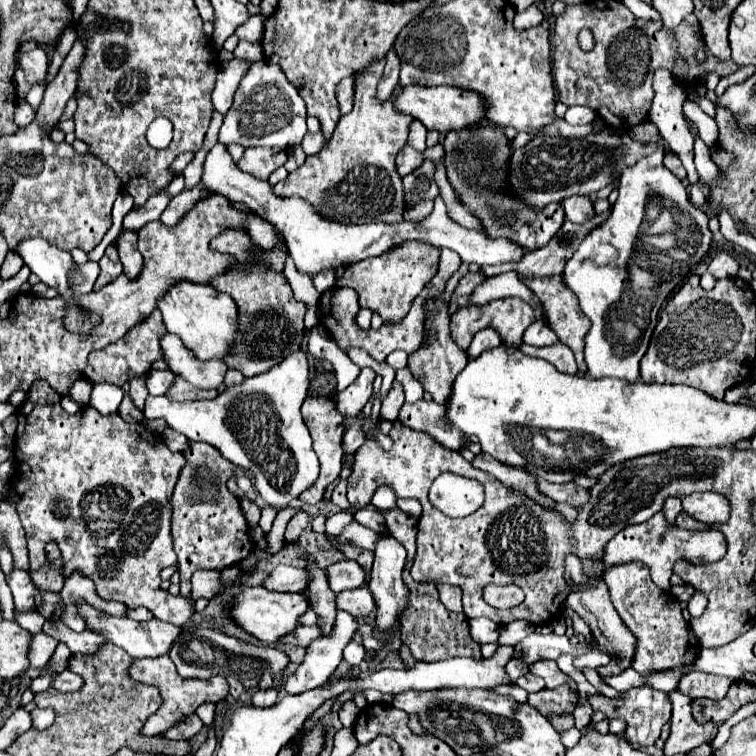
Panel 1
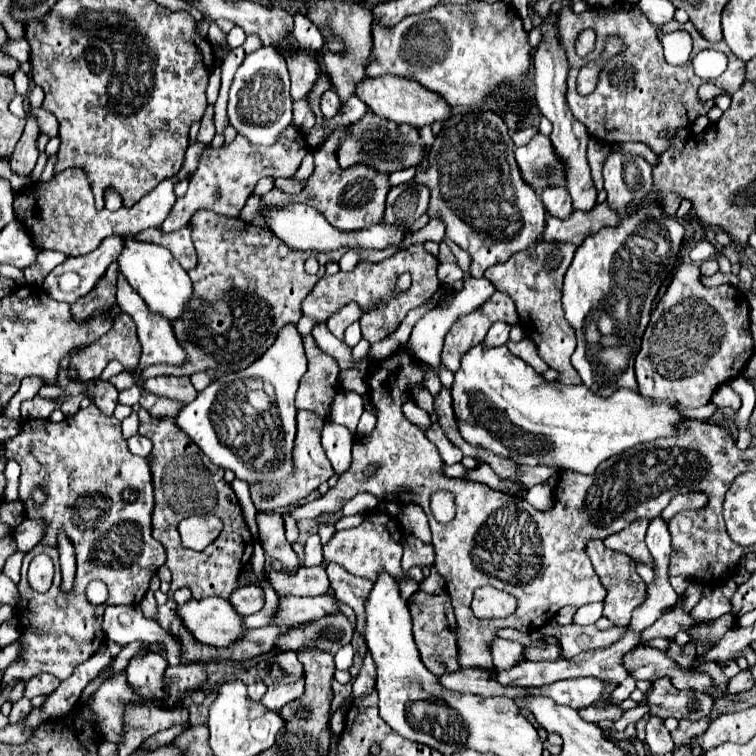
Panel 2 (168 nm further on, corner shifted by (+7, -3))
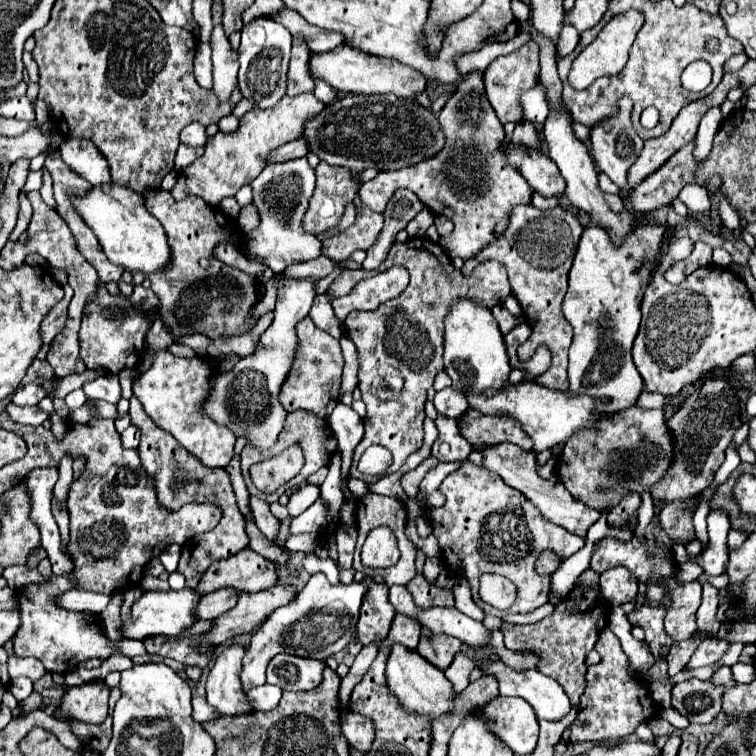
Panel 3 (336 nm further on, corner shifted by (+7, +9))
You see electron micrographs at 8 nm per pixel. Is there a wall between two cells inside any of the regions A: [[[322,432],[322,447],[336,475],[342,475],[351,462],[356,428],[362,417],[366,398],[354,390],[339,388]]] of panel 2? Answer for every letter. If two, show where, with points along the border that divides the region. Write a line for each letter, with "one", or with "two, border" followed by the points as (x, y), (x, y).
A: two, border (328, 420), (344, 425), (355, 436)

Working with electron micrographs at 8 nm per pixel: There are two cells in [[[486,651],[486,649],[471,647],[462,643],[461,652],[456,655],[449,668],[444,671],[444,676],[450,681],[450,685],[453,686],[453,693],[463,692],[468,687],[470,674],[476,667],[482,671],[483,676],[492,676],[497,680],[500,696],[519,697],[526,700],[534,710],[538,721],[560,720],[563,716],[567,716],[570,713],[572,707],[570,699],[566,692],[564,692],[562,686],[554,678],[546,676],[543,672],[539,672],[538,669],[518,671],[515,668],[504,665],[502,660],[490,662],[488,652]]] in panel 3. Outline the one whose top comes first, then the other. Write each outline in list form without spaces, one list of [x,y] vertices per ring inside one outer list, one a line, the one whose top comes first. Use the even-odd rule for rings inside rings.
[[[462,643],[461,652],[456,655],[449,668],[444,671],[444,676],[450,681],[450,685],[453,686],[453,693],[455,694],[463,692],[468,687],[470,674],[475,668],[474,660],[471,660],[469,656],[462,653],[470,647],[470,645]]]
[[[470,647],[462,653],[469,656],[471,660],[474,660],[474,666],[482,671],[483,676],[492,676],[498,682],[498,689],[500,689],[499,695],[502,697],[519,697],[532,707],[540,720],[560,720],[563,716],[567,716],[571,710],[570,699],[566,692],[564,692],[562,686],[554,680],[551,676],[546,676],[543,672],[539,672],[538,669],[528,669],[525,671],[518,671],[515,668],[510,668],[504,665],[502,660],[494,660],[490,662],[488,658],[488,652],[486,649]]]

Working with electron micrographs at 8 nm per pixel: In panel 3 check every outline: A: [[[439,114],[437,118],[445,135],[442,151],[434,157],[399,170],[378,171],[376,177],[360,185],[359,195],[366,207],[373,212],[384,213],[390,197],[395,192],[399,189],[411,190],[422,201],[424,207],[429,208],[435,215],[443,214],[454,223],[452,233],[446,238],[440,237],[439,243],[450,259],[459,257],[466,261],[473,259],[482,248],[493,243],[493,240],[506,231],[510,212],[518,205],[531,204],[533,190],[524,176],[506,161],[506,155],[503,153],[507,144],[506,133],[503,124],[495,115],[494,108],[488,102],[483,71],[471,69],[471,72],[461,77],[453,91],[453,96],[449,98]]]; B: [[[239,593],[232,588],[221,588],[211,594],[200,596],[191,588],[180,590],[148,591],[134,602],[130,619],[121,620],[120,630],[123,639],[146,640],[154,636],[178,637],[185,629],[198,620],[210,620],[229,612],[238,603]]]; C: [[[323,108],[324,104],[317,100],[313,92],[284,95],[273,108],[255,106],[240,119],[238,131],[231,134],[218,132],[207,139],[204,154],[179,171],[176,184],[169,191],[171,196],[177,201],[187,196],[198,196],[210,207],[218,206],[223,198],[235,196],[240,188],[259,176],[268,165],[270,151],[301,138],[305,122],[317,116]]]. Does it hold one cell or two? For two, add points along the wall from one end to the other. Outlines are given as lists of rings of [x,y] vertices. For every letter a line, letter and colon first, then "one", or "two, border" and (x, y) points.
A: one
B: two, border (201, 596), (193, 609), (194, 617), (197, 620)
C: one

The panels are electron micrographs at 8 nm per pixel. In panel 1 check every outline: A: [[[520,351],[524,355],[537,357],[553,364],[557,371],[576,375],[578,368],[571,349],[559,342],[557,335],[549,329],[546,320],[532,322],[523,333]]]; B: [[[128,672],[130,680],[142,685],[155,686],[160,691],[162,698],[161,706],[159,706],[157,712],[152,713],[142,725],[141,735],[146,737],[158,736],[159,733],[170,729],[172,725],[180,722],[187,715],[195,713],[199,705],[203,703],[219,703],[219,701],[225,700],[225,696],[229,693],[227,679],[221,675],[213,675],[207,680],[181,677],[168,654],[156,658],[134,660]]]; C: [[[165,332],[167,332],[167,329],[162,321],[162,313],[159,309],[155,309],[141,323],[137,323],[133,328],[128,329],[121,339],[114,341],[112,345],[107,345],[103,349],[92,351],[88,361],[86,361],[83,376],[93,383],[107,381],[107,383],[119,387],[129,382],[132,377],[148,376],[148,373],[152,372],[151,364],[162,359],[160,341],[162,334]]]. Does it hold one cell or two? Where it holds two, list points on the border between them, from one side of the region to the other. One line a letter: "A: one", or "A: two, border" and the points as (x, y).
A: two, border (558, 342), (546, 346), (523, 343)
B: one
C: one

